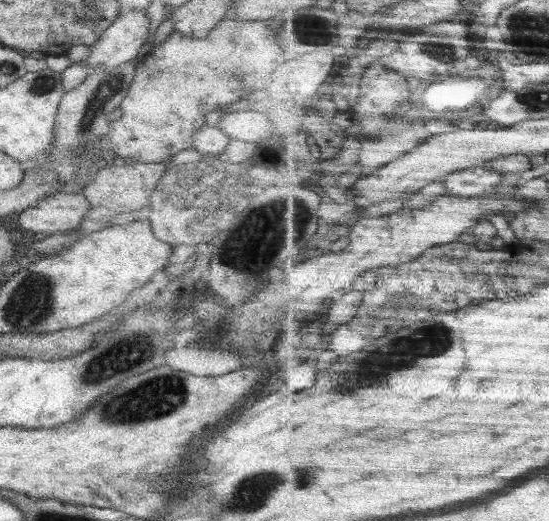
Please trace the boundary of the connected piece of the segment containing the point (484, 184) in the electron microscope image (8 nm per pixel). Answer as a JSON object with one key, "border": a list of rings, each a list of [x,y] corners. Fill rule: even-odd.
{"border":[[[484,166],[463,169],[443,177],[442,180],[454,197],[479,197],[479,194],[491,192],[495,186],[501,184],[504,174]]]}

